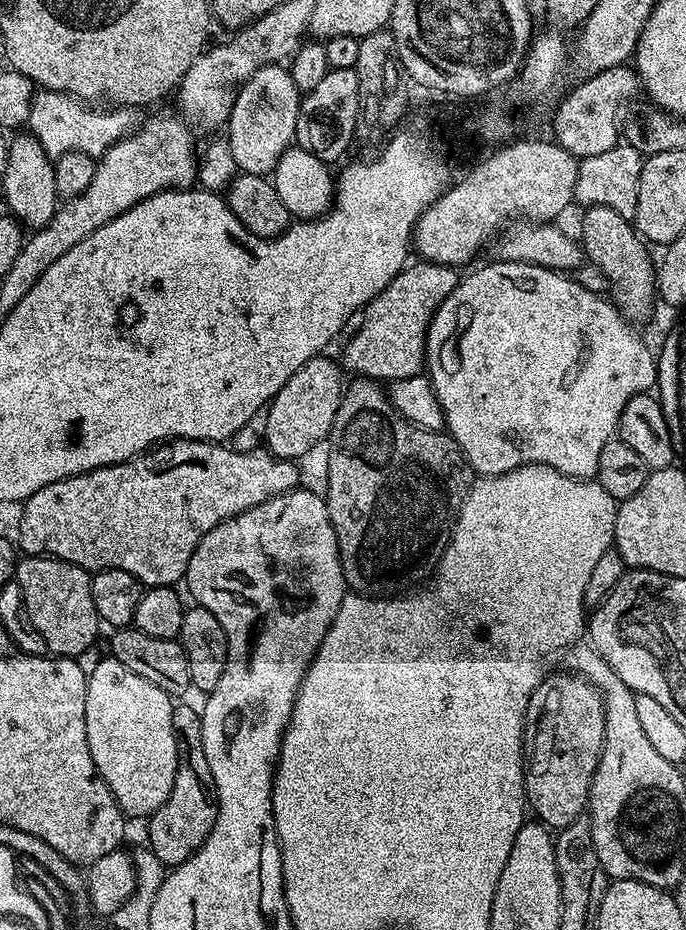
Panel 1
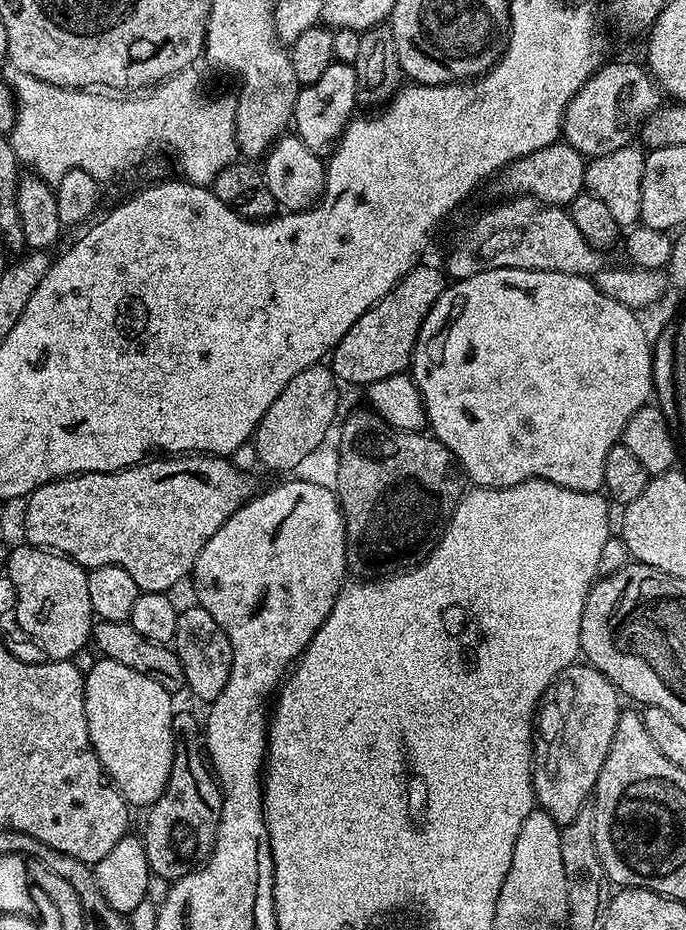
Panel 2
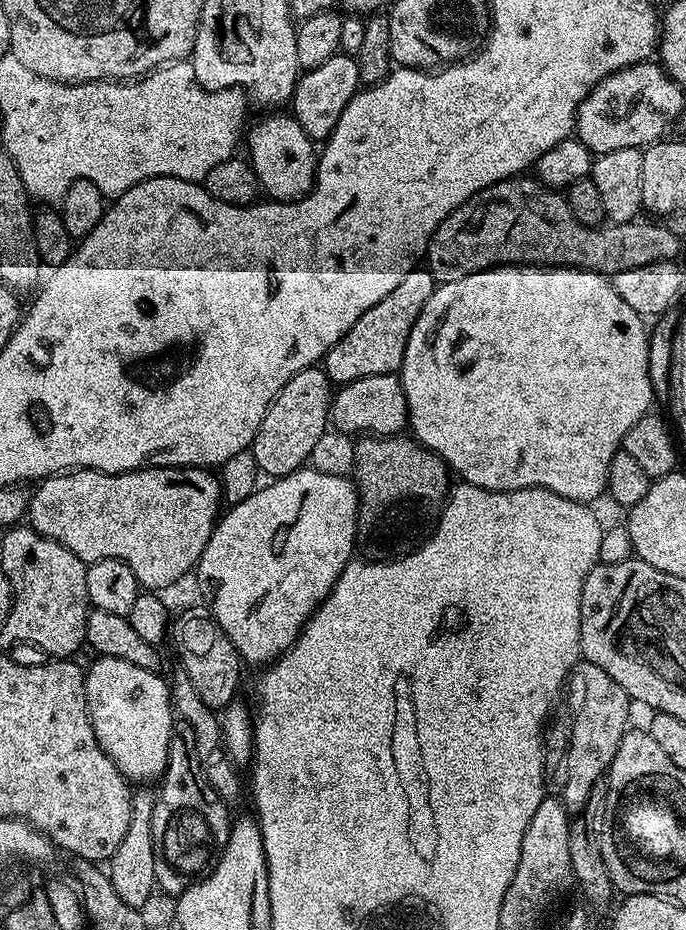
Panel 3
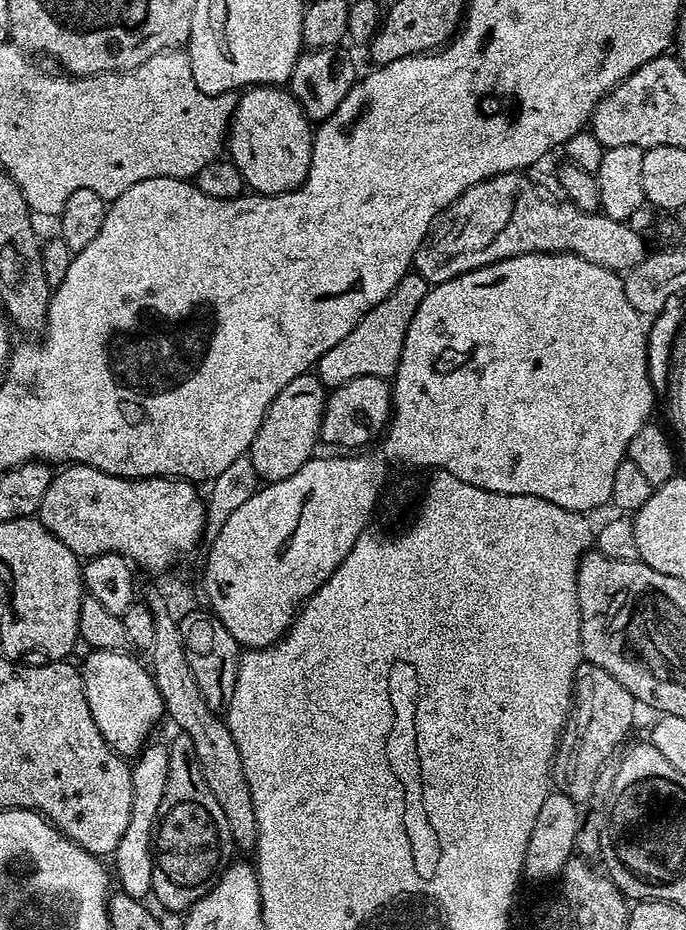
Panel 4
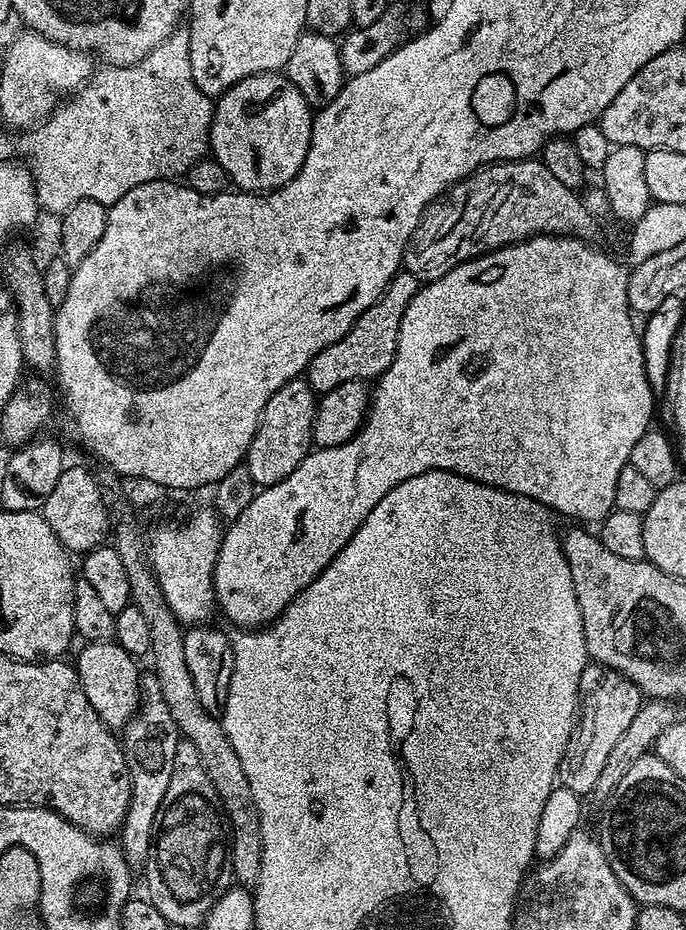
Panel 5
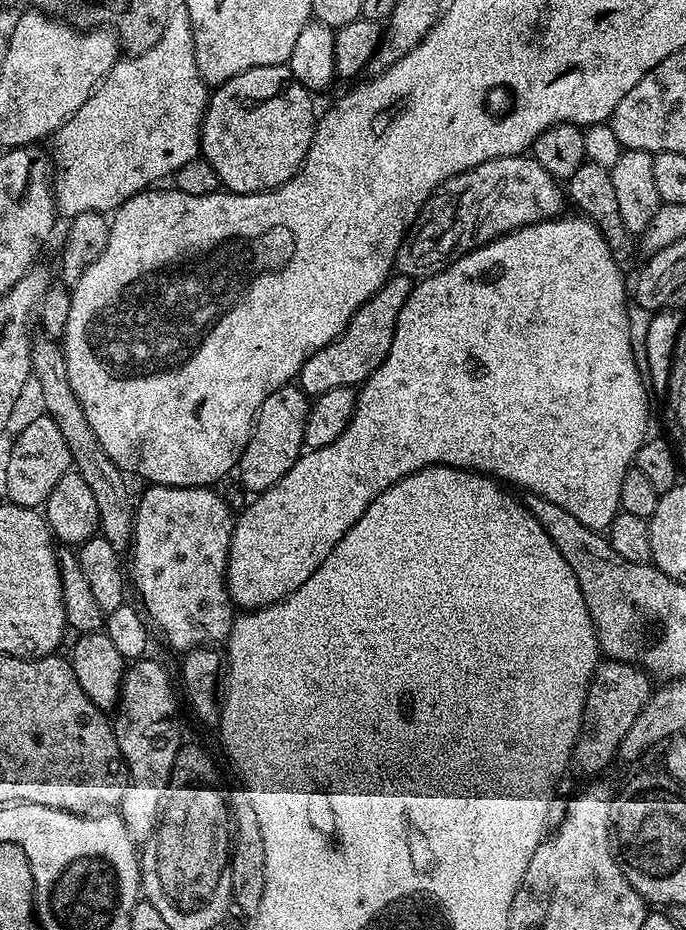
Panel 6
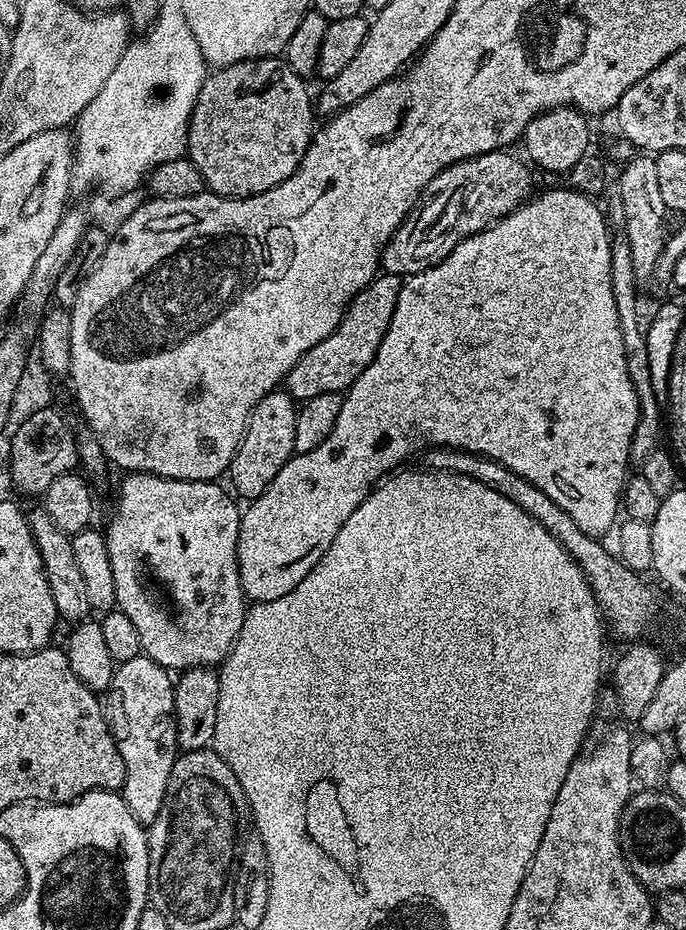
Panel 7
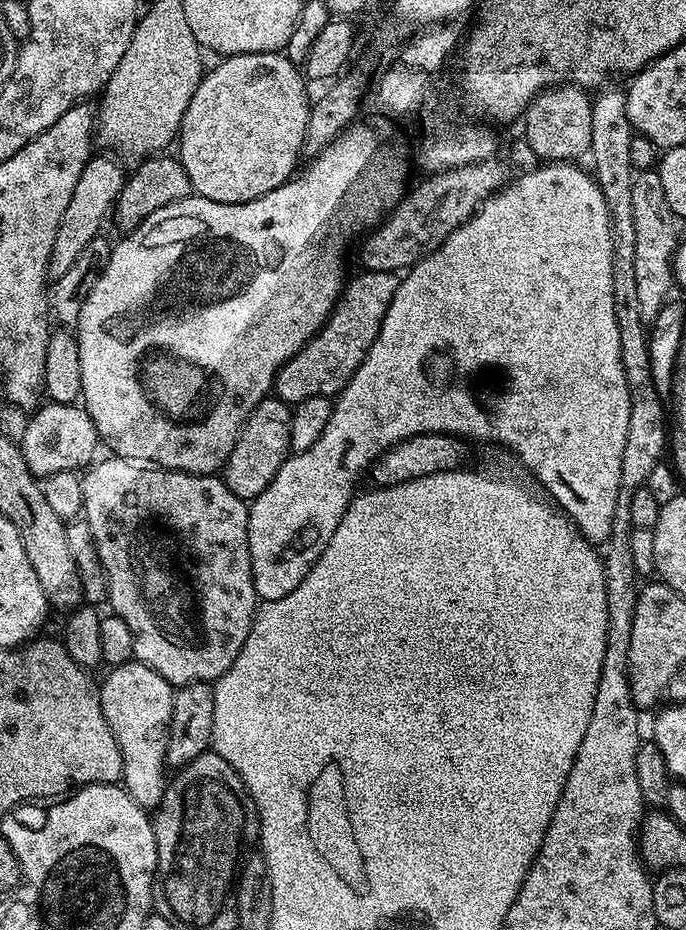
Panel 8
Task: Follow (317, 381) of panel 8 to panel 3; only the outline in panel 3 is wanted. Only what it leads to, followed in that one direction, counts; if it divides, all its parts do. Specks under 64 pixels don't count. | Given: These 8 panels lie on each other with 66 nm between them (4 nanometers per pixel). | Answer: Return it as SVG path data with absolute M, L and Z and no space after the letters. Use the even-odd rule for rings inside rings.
M416 266L410 274L406 274L406 278L402 278L402 282L398 282L398 286L394 286L394 290L390 290L390 294L386 294L386 298L382 298L382 302L370 306L370 310L366 310L366 314L362 314L362 318L358 318L358 322L354 322L354 326L350 326L344 337L324 355L322 367L333 385L343 386L358 378L370 378L374 374L399 373L410 330L414 330L414 322L418 322L422 306L430 302L430 294L434 294L437 286L436 279L428 273L427 267Z

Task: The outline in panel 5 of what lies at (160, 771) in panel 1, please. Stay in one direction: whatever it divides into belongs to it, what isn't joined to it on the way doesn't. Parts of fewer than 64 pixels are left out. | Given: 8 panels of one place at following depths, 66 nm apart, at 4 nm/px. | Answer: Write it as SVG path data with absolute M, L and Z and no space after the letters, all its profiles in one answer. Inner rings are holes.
M112 640L102 642L88 642L83 645L84 649L74 659L74 667L82 690L94 706L94 714L102 718L107 728L123 730L127 728L140 707L142 693L140 691L141 669L136 669L137 661L122 646Z

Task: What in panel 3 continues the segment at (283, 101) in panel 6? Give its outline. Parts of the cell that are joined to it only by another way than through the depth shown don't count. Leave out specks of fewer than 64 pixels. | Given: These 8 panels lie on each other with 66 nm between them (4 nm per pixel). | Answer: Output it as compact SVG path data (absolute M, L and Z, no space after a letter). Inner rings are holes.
M272 116L265 124L256 124L246 132L246 144L248 140L247 159L256 177L260 179L260 187L265 193L269 192L271 199L276 202L291 202L308 195L316 182L317 149L314 142L302 130L295 116Z

